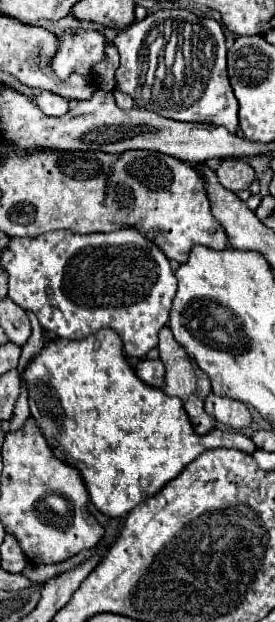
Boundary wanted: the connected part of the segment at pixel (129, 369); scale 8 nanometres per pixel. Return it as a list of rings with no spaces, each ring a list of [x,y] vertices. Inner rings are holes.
[[[105,328],[105,330],[99,330],[97,334],[91,334],[89,338],[85,340],[67,340],[67,338],[55,338],[55,340],[49,340],[43,344],[41,352],[37,356],[33,356],[23,372],[23,378],[27,382],[27,392],[29,392],[29,410],[31,410],[31,418],[37,422],[37,428],[41,430],[41,434],[45,434],[45,440],[49,442],[49,448],[53,450],[53,456],[75,466],[87,486],[87,492],[91,496],[91,502],[95,504],[95,508],[109,516],[109,518],[125,518],[139,502],[145,502],[147,498],[155,496],[169,480],[173,480],[193,458],[197,458],[199,454],[203,454],[205,450],[211,450],[211,448],[237,448],[237,450],[243,450],[245,454],[253,454],[255,452],[255,446],[253,446],[253,440],[247,438],[245,434],[237,432],[237,430],[219,430],[219,428],[213,428],[207,432],[207,436],[201,436],[193,430],[193,424],[189,422],[189,416],[185,414],[185,408],[181,406],[181,400],[179,398],[173,398],[173,396],[167,396],[163,394],[163,390],[159,388],[153,388],[153,386],[145,386],[137,374],[133,374],[133,366],[127,362],[123,350],[121,350],[121,338],[117,338],[117,334],[113,334],[113,330]]]

